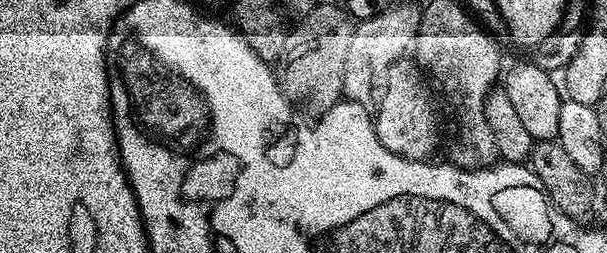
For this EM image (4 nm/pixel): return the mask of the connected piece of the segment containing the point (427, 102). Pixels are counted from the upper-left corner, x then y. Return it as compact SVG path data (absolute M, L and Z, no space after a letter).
M411 59L399 60L390 66L384 97L374 109L376 136L382 146L407 160L427 161L436 148L436 108L428 97L429 85L426 80L424 85L423 79L421 69Z

